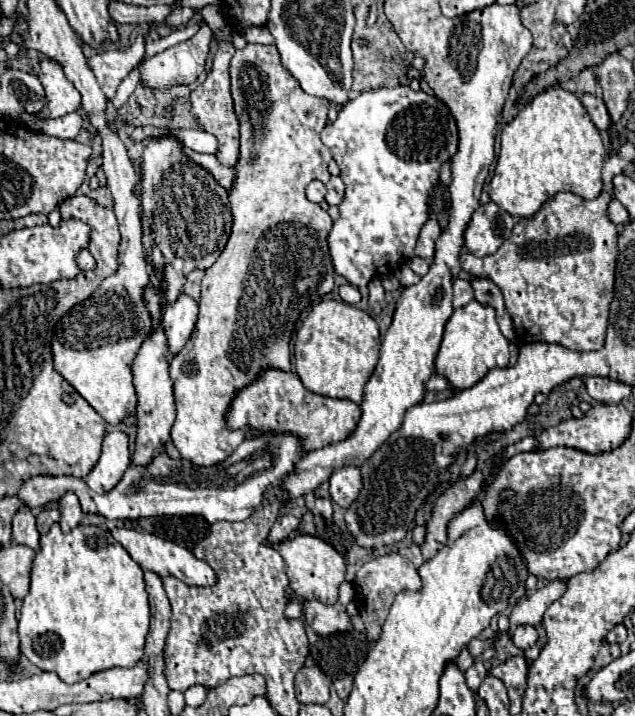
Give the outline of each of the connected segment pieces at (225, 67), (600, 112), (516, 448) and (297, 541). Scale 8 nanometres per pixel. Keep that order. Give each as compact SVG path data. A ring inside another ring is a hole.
M219 41L219 49L213 57L213 69L207 75L207 79L191 93L191 113L197 119L199 125L203 125L203 129L207 133L213 133L219 139L219 151L217 157L223 165L233 167L237 163L239 157L239 121L233 109L233 99L231 99L231 91L229 91L229 61L233 57L235 49L231 43L227 41Z
M583 93L583 95L581 95L581 103L583 103L583 107L587 109L589 117L593 119L595 127L597 127L599 131L609 131L611 119L609 119L609 113L607 113L607 107L605 107L603 99L599 99L597 95L591 95L591 93Z
M525 437L525 439L521 439L519 443L503 449L503 457L505 457L505 455L507 455L507 457L513 457L513 455L517 455L517 453L521 453L521 451L533 451L535 447L537 447L537 439L535 439L535 437Z
M297 535L295 539L287 539L281 543L269 543L277 553L281 553L285 561L285 571L289 577L289 585L295 591L295 599L289 601L285 615L287 617L301 617L305 601L321 601L325 605L337 603L339 585L345 579L345 561L343 557L325 541L311 537L311 535Z

